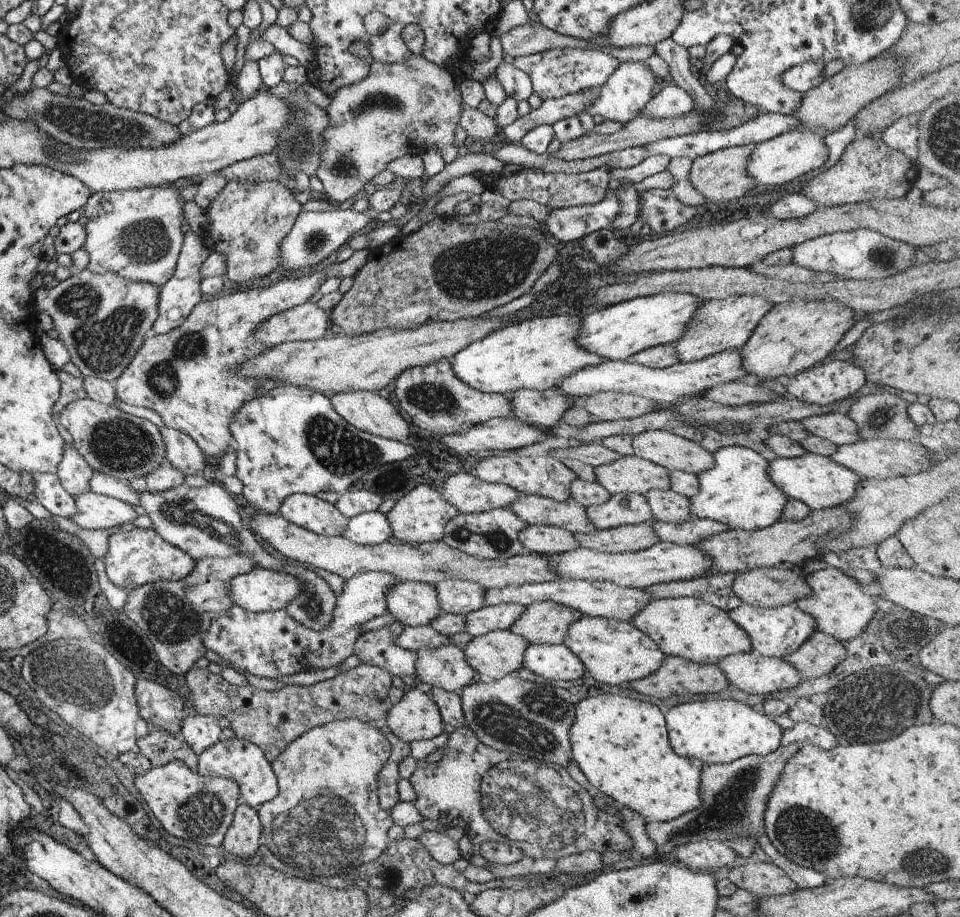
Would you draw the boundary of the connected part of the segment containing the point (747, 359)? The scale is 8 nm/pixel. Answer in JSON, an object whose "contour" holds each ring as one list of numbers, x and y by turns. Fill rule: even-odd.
{"contour":[[794,299,785,303,774,304,764,318,753,330,752,336,740,349,742,364,749,374,757,374,762,380,777,379,778,376,792,377,810,366,817,365,822,360,827,359,839,340,855,325,854,310,840,301,804,301,804,299]]}

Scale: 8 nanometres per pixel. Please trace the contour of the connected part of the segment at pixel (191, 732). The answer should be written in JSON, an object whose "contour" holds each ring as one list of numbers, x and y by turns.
{"contour":[[197,714,182,721,180,734,190,748,199,755,222,739,221,732,215,717]]}

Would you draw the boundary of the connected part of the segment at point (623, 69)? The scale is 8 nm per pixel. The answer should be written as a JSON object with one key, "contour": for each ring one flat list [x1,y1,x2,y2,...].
{"contour":[[644,61,622,63,610,75,606,84,598,88,598,95,594,102,588,108,582,110,580,114,589,113,592,116,600,114,606,121,627,123,640,114,646,104,648,104,648,101,653,97,651,90,654,84,659,85,660,82,660,79,654,76,654,73,648,69]]}

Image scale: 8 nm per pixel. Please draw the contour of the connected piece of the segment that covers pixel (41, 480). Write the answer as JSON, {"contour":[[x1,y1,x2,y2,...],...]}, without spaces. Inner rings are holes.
{"contour":[[38,473,32,476,35,498,48,512,70,519,78,513,75,498,64,490,56,474]]}

